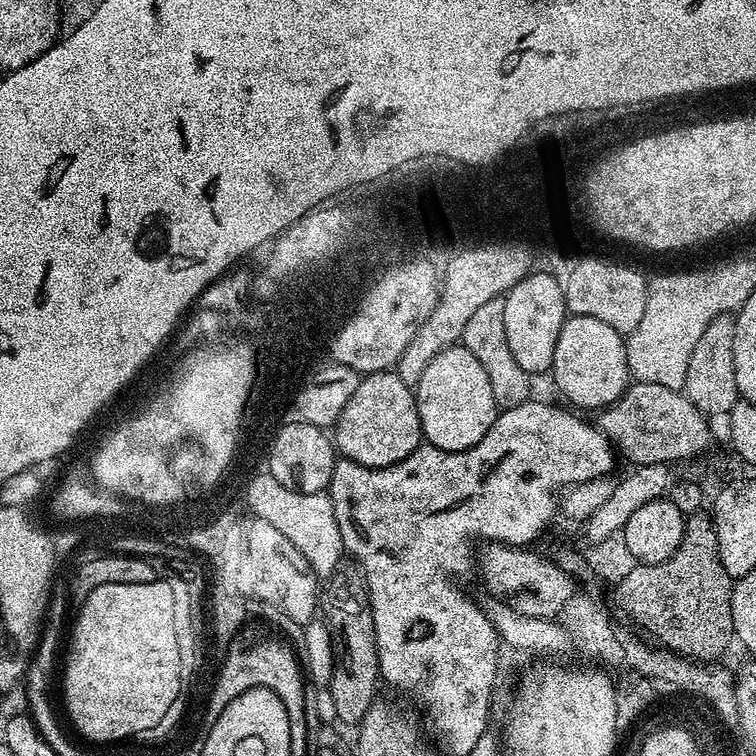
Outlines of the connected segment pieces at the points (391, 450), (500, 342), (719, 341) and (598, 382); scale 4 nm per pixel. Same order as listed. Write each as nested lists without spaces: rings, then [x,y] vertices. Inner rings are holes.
[[[395,371],[367,373],[336,420],[334,444],[341,457],[365,468],[388,468],[404,460],[422,444],[420,415],[413,389],[402,382]]]
[[[503,295],[490,298],[467,319],[462,347],[470,350],[470,354],[478,358],[482,370],[486,370],[486,378],[490,378],[490,394],[494,394],[497,409],[522,406],[533,399],[533,373],[518,366],[514,353],[510,351],[510,342],[506,342],[506,302]]]
[[[725,314],[713,320],[710,326],[706,326],[706,330],[702,330],[702,338],[698,338],[694,354],[690,354],[690,366],[686,370],[686,382],[682,391],[688,401],[709,418],[727,417],[741,399],[734,366],[735,341],[736,321],[731,315]]]
[[[572,316],[565,319],[554,350],[550,376],[556,379],[556,384],[560,387],[561,394],[570,403],[577,404],[580,408],[603,410],[609,404],[615,404],[624,395],[630,384],[628,349],[625,337],[621,333],[615,332],[610,326],[606,326],[606,322],[598,322],[589,316]]]

